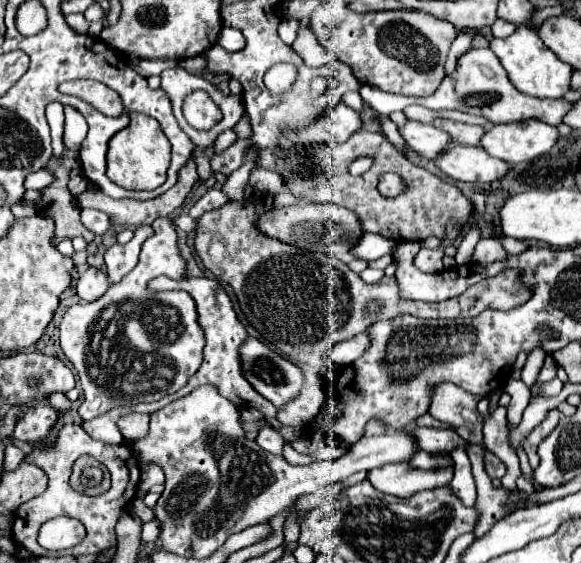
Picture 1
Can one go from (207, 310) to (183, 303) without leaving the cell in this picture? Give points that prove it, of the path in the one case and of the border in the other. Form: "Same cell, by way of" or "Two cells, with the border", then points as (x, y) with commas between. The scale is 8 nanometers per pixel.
Two cells, with the border (205, 338), (201, 325), (198, 323), (195, 301), (187, 291), (161, 290), (158, 293)

